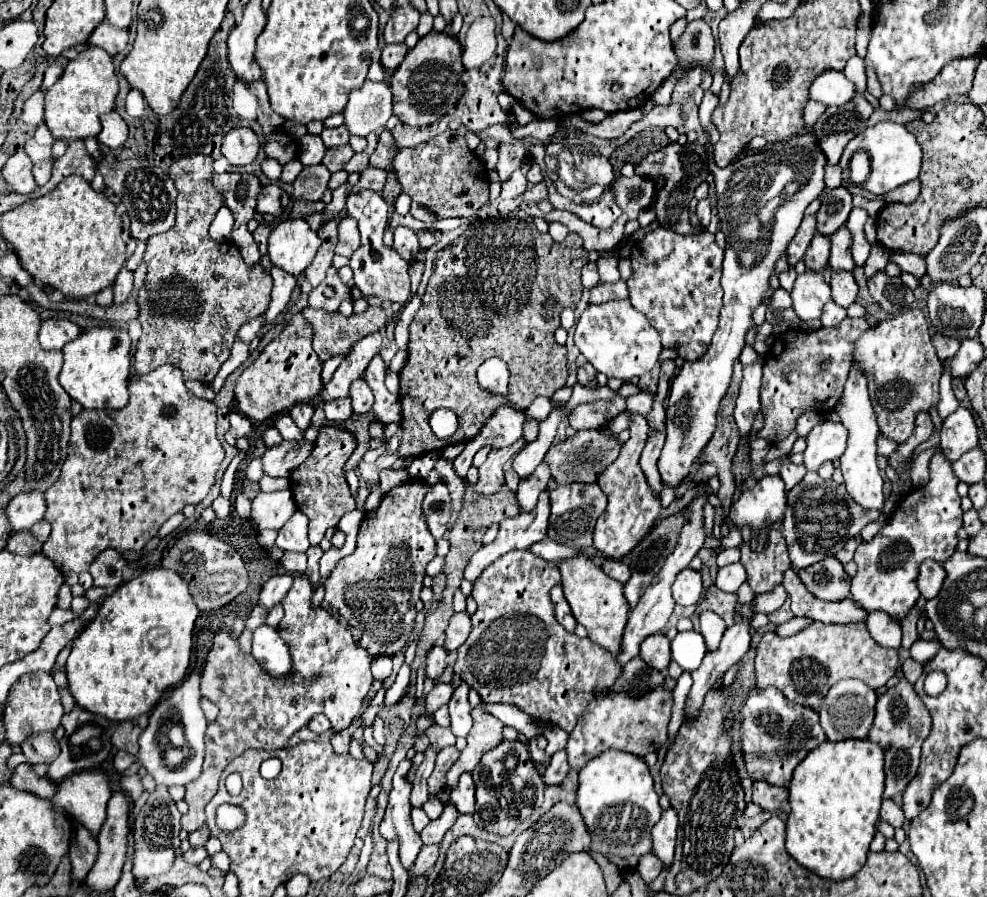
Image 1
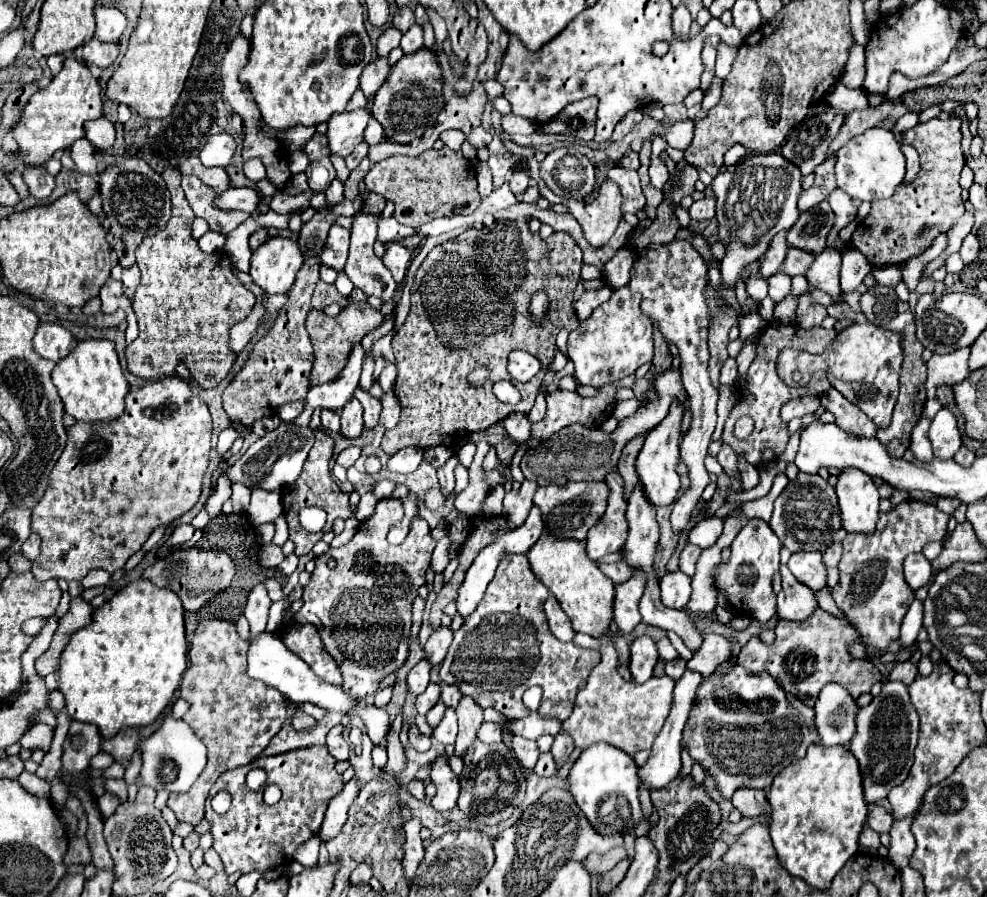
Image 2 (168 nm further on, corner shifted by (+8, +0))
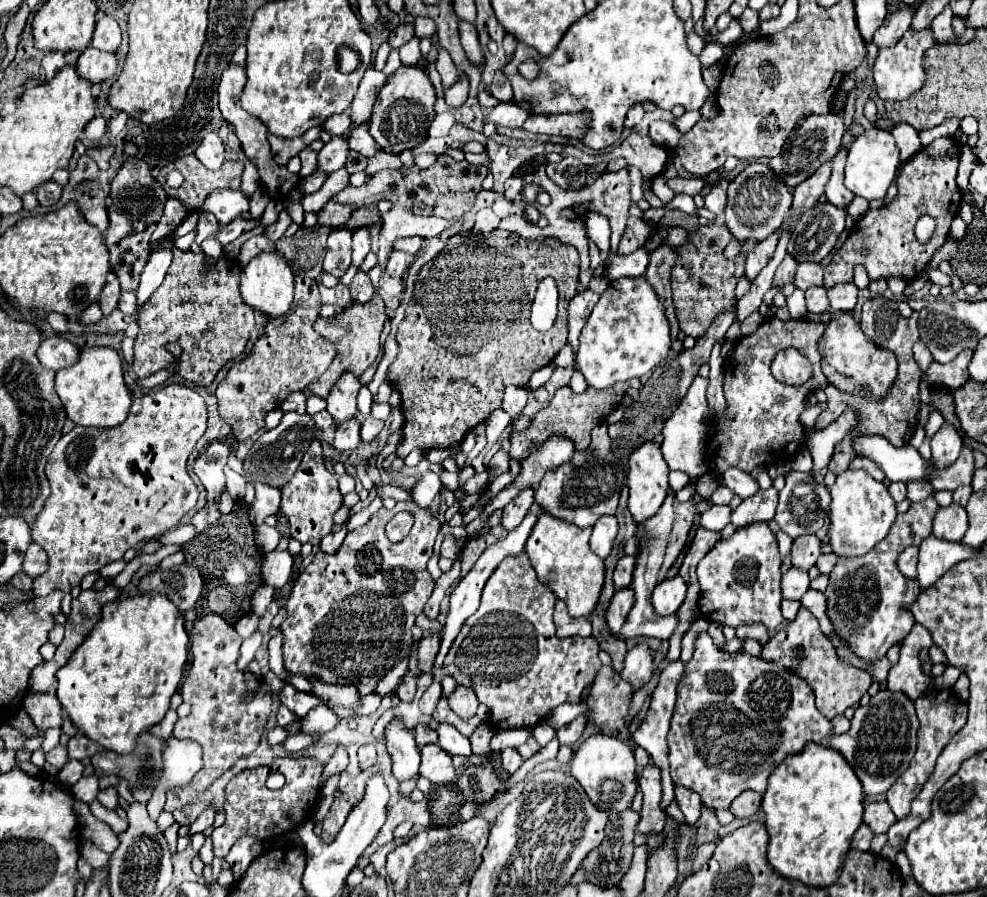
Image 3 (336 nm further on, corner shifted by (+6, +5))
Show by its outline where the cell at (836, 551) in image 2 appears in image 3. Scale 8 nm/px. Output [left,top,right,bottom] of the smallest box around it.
[818,553,838,573]

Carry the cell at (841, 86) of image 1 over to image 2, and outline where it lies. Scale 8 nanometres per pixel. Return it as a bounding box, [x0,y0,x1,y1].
[828,84,868,114]

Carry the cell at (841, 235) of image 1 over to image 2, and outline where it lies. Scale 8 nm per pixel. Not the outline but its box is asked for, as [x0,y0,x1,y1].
[828,188,856,248]

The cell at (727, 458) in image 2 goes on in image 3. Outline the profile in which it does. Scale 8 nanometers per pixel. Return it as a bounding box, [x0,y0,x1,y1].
[720,467,760,499]

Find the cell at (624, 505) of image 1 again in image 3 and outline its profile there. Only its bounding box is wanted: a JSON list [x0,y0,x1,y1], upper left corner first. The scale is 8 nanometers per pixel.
[590,515,618,559]

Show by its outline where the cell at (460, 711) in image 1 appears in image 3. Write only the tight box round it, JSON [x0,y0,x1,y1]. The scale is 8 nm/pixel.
[438,723,470,755]

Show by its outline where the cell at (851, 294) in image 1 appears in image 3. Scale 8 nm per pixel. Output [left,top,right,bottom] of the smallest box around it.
[794,263,824,289]

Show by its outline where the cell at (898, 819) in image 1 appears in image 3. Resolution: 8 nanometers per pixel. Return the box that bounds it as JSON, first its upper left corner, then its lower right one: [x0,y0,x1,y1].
[864,801,896,833]

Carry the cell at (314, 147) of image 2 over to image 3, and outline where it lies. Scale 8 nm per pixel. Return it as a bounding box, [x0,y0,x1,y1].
[298,145,320,177]

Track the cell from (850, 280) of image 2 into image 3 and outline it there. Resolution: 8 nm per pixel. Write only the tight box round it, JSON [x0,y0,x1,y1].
[854,265,870,289]

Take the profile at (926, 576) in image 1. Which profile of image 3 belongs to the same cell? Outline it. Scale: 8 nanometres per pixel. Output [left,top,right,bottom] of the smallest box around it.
[898,547,918,579]

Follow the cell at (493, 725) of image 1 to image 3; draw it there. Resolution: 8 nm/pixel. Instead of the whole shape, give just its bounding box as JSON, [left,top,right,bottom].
[448,685,478,719]

